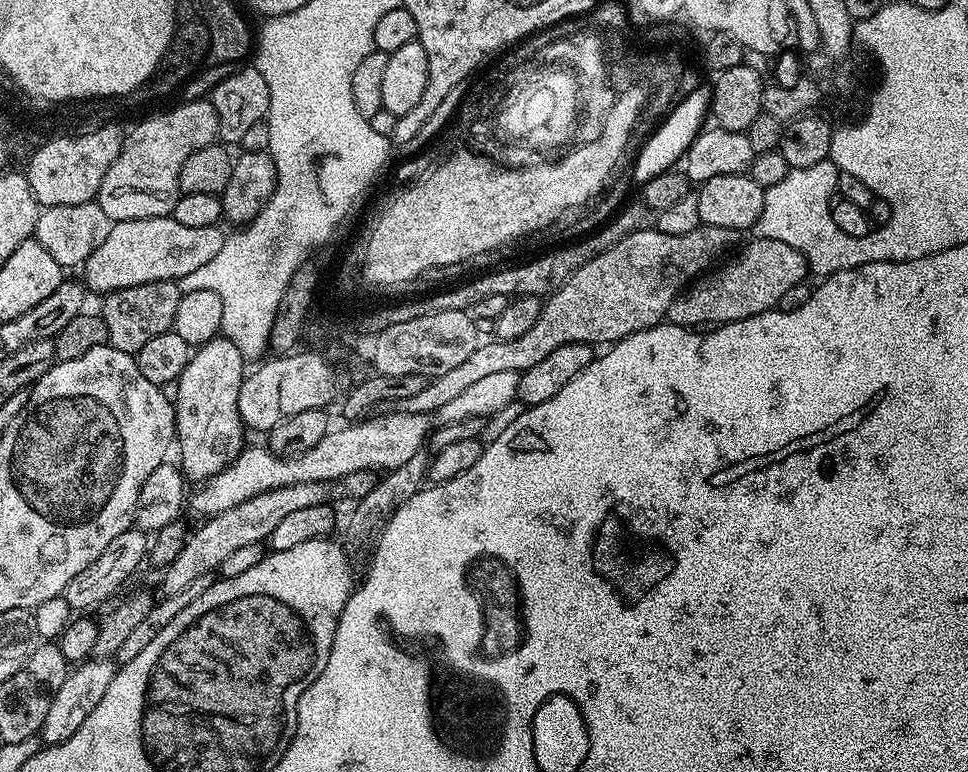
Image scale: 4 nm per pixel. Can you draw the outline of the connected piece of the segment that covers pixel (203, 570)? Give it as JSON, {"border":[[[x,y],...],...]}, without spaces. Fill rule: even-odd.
{"border":[[[358,470],[358,474],[346,474],[346,478],[333,480],[331,484],[322,482],[302,482],[292,486],[282,486],[278,490],[266,490],[266,494],[258,494],[238,506],[234,510],[226,510],[217,516],[209,516],[196,533],[185,539],[182,550],[178,552],[178,558],[170,562],[163,569],[164,572],[164,596],[178,594],[178,590],[186,590],[194,578],[212,576],[226,562],[229,554],[242,546],[254,546],[264,544],[270,534],[274,534],[274,526],[282,522],[292,512],[302,510],[305,506],[318,506],[329,503],[333,498],[332,492],[340,500],[355,502],[370,494],[374,490],[378,476],[376,472]]]}

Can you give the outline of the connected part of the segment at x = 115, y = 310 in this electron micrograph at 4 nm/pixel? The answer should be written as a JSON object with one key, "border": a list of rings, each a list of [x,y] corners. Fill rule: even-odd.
{"border":[[[174,280],[146,282],[142,286],[126,286],[107,293],[98,314],[106,322],[108,343],[118,350],[135,354],[146,346],[146,342],[150,342],[150,338],[158,338],[158,334],[172,331],[181,295],[180,285]]]}

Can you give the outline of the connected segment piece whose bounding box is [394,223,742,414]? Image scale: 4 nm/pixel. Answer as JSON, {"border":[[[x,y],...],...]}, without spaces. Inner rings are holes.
{"border":[[[701,223],[690,230],[690,234],[662,234],[655,226],[649,226],[622,238],[622,242],[582,265],[557,292],[547,297],[538,322],[534,322],[534,327],[526,330],[522,338],[492,338],[482,342],[474,354],[454,366],[454,370],[446,370],[446,374],[429,379],[414,398],[397,400],[395,411],[434,414],[483,377],[505,370],[517,374],[530,370],[530,366],[542,362],[542,358],[558,350],[558,346],[566,346],[570,342],[611,346],[638,330],[652,328],[667,317],[668,307],[670,302],[674,302],[676,293],[684,291],[689,282],[723,261],[729,255],[727,252],[741,243],[740,236],[739,228]]]}

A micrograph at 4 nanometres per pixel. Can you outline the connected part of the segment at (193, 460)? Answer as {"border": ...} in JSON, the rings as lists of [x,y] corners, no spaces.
{"border":[[[217,338],[193,351],[186,370],[182,370],[180,379],[176,381],[174,403],[178,448],[180,444],[178,464],[189,481],[211,480],[244,451],[246,429],[238,414],[238,390],[242,390],[245,375],[246,361],[238,346]]]}

